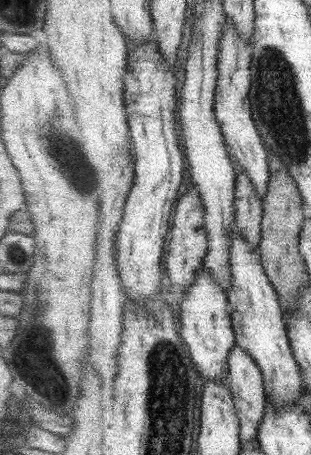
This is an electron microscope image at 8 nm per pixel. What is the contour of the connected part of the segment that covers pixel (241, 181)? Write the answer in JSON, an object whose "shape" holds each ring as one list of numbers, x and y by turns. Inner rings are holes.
{"shape":[[238,165,234,204,235,212,237,212,237,221,234,227,241,230,257,250,262,236,263,203,257,190,255,190,253,181,249,175,245,175,245,171]]}

